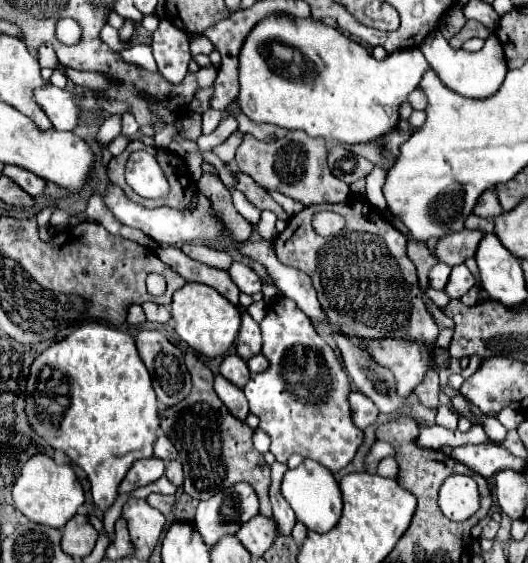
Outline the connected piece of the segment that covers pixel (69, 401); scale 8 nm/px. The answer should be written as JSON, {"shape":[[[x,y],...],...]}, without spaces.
{"shape":[[[87,322],[75,328],[65,340],[47,348],[33,364],[27,380],[25,414],[33,430],[55,450],[63,450],[89,476],[91,494],[101,512],[107,512],[119,492],[119,484],[131,464],[153,454],[159,428],[157,396],[151,386],[151,376],[139,358],[135,338],[131,334],[113,330],[101,322]]]}

